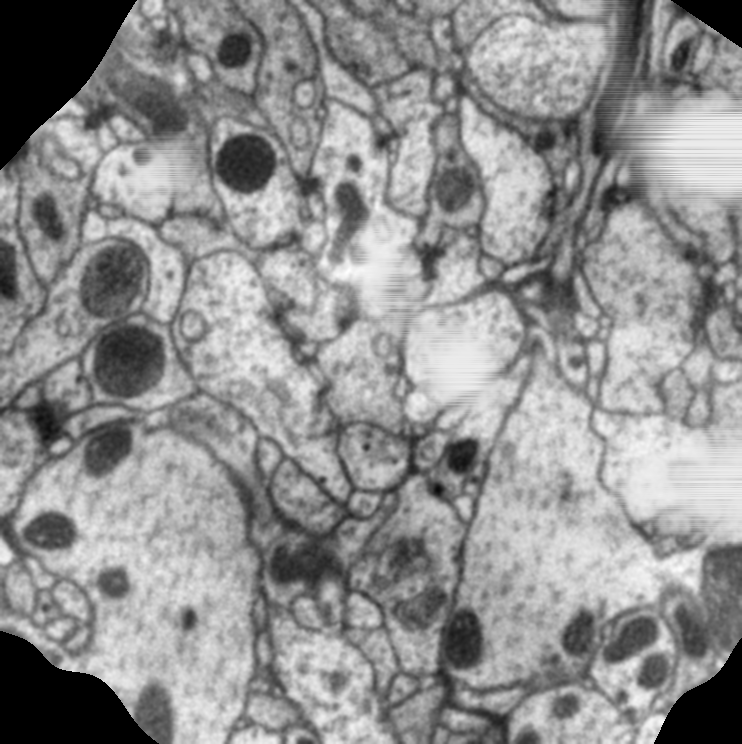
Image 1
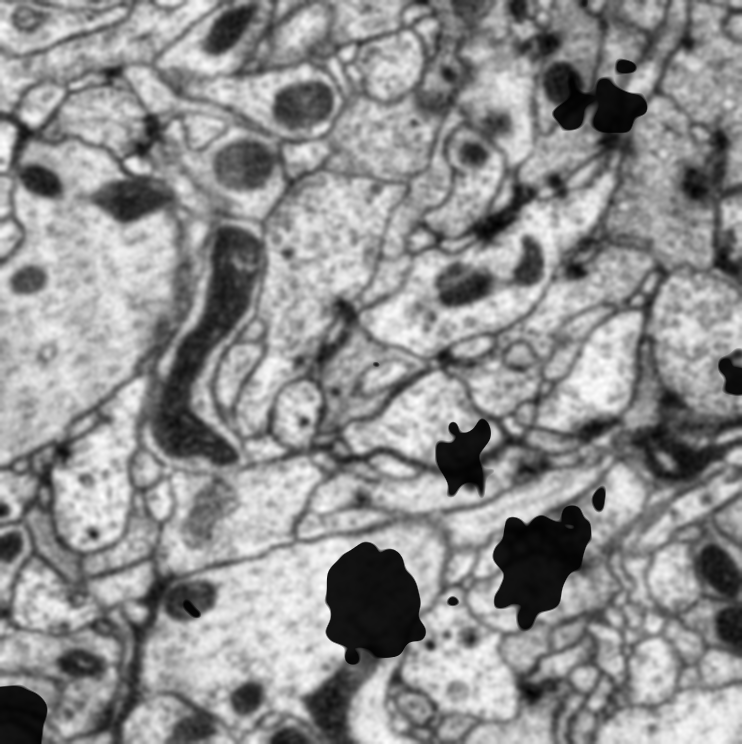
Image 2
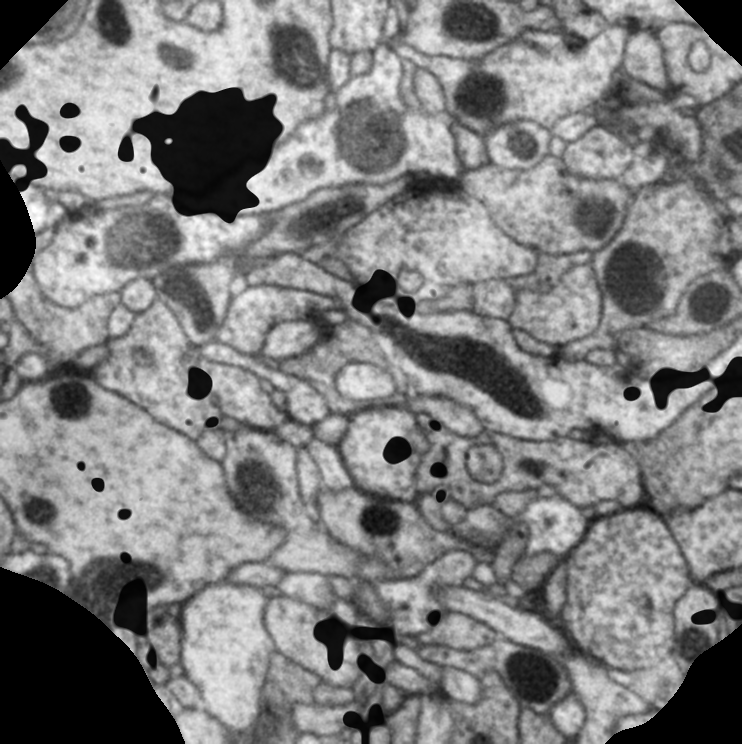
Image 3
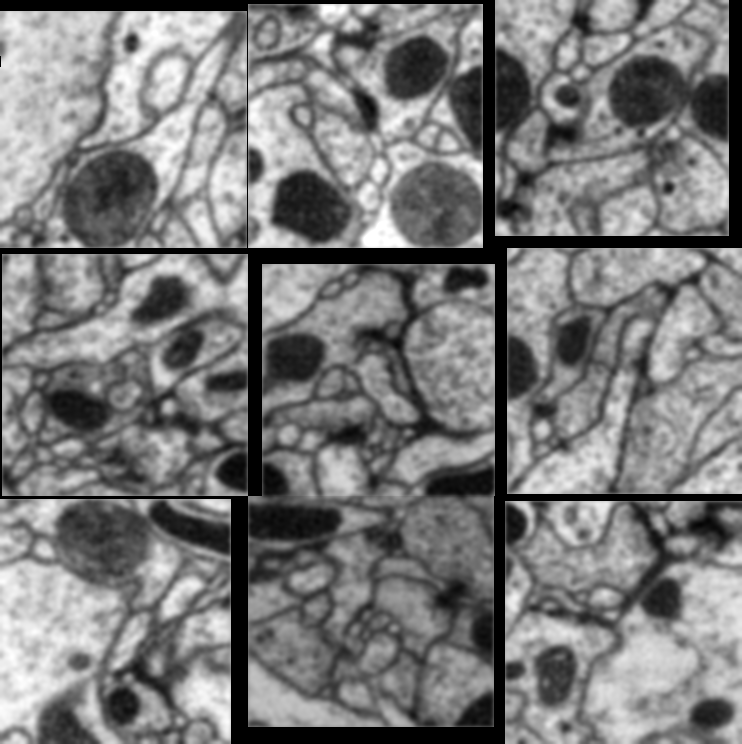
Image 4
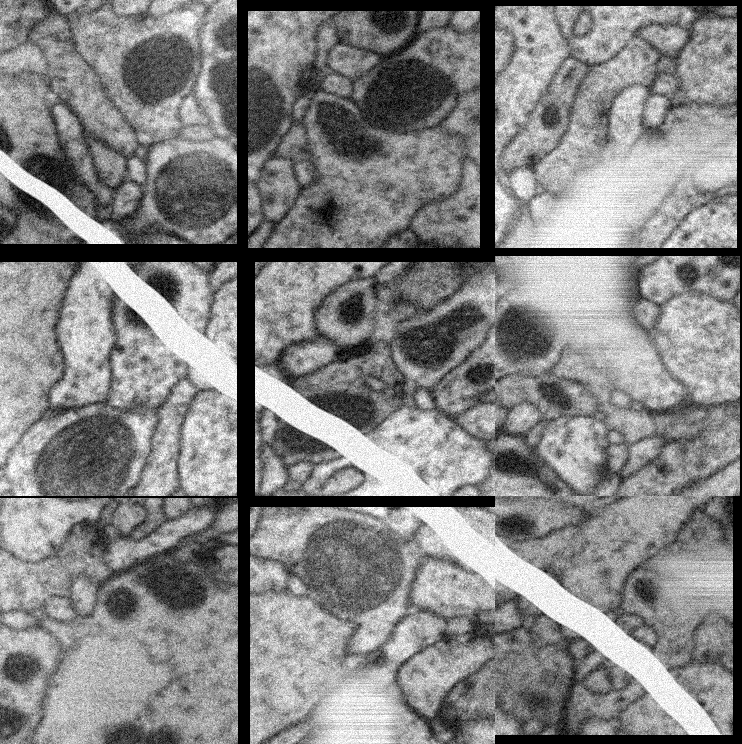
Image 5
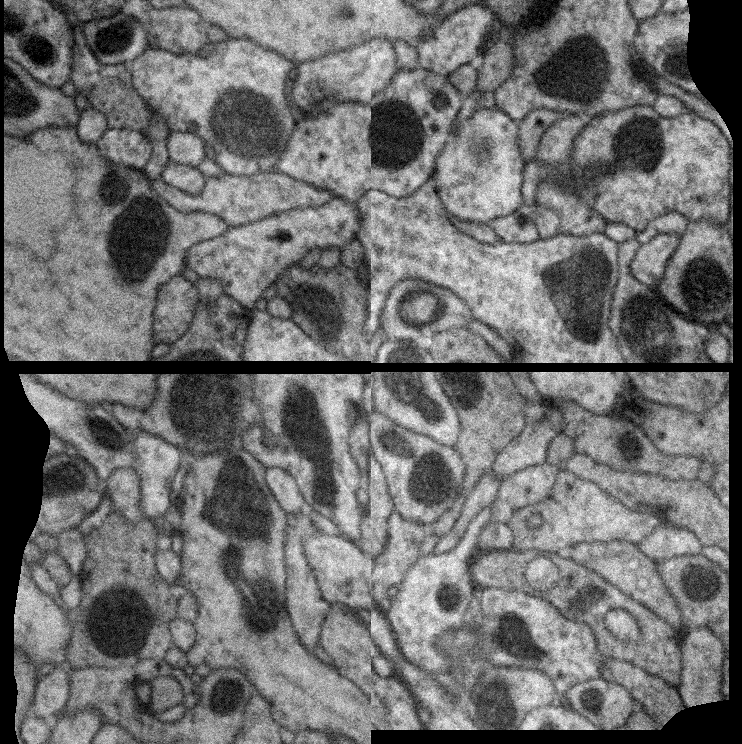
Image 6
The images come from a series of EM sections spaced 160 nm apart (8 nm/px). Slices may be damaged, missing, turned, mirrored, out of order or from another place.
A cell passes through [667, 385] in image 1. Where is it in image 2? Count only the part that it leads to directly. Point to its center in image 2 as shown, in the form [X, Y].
[523, 651]

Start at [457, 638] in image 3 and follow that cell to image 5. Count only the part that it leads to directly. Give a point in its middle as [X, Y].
[649, 450]

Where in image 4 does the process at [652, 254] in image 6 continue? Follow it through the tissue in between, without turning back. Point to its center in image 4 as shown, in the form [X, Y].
[597, 50]

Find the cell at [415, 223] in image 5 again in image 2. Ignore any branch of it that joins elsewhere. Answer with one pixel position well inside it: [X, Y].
[479, 167]

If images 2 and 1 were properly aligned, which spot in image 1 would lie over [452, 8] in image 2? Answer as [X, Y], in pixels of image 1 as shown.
[115, 101]

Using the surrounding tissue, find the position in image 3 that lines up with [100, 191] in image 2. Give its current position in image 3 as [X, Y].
[303, 53]

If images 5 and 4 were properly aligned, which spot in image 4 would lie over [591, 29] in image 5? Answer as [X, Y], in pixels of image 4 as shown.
[600, 279]

